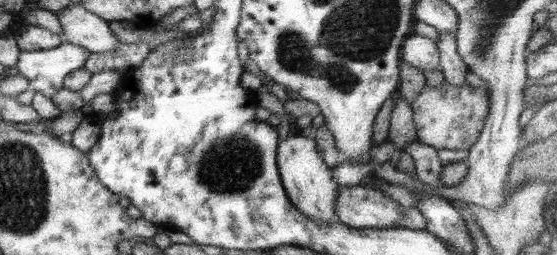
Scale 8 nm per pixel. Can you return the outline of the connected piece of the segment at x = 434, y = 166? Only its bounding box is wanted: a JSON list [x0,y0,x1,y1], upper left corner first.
[405,141,444,188]

